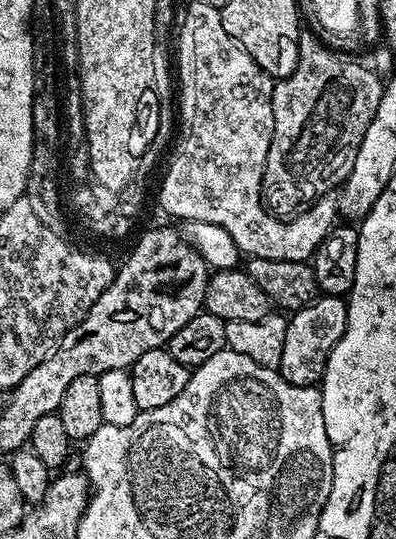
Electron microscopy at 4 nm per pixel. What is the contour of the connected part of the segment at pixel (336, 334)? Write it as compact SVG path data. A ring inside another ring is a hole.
M319 296L312 304L293 311L289 315L284 332L284 352L280 352L280 364L277 371L288 384L297 386L318 386L321 383L328 356L332 356L332 348L344 336L344 328L348 324L346 298Z

